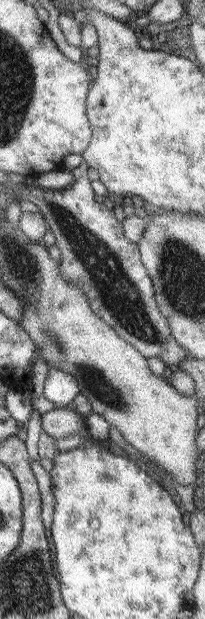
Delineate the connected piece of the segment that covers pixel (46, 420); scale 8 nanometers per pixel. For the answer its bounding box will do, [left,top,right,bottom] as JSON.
[40,409,85,440]

